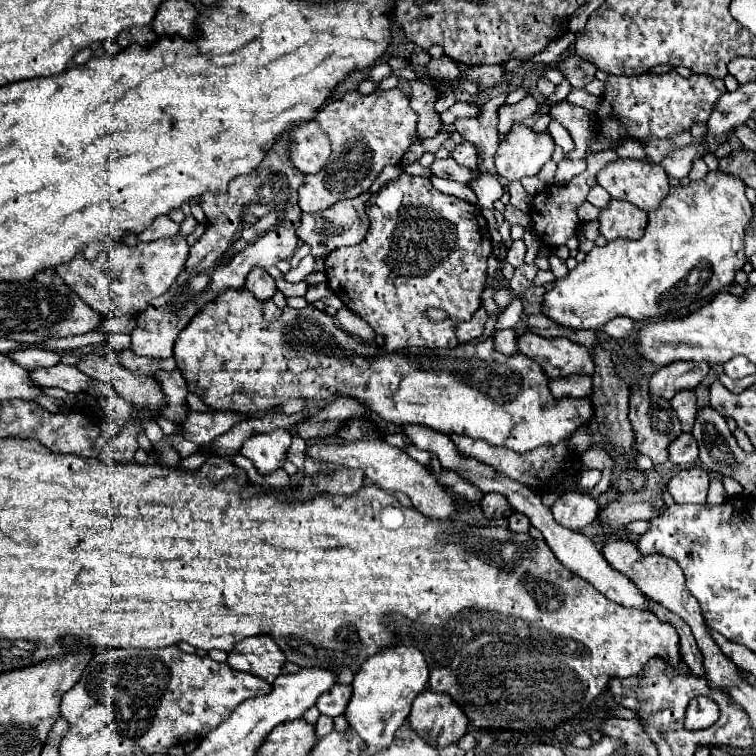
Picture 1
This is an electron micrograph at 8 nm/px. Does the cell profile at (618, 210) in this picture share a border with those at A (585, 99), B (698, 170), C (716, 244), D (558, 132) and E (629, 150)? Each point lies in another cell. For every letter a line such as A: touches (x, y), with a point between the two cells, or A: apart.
A: apart
B: apart
C: touches (632, 239)
D: apart
E: apart

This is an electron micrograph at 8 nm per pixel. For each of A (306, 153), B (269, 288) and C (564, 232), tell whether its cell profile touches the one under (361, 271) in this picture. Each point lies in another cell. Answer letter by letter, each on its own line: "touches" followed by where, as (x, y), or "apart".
A: apart
B: apart
C: apart

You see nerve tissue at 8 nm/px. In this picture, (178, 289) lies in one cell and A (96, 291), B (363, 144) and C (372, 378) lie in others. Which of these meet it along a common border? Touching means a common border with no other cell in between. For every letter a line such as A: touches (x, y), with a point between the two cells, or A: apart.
A: touches (170, 285)
B: touches (297, 194)
C: touches (200, 311)

